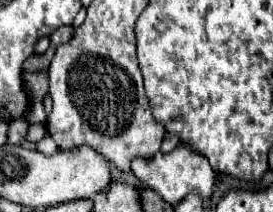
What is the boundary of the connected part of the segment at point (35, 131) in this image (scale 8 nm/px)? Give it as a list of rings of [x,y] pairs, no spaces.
[[[31,124],[29,126],[29,130],[27,130],[27,138],[29,138],[29,142],[33,142],[33,144],[37,144],[39,140],[43,140],[45,136],[47,136],[49,132],[47,132],[47,128],[45,128],[45,124]]]

